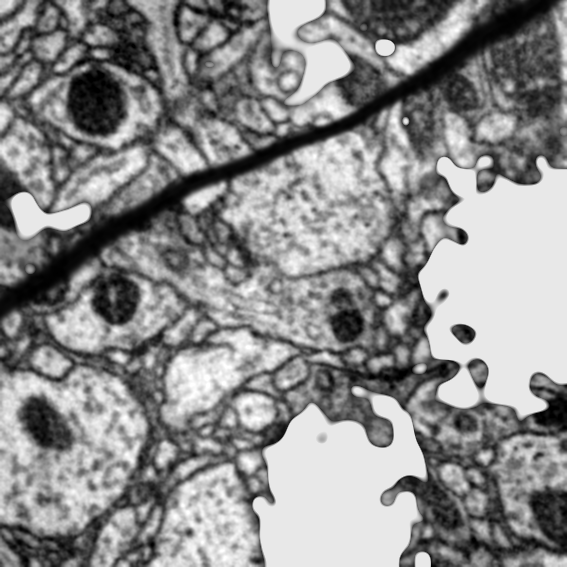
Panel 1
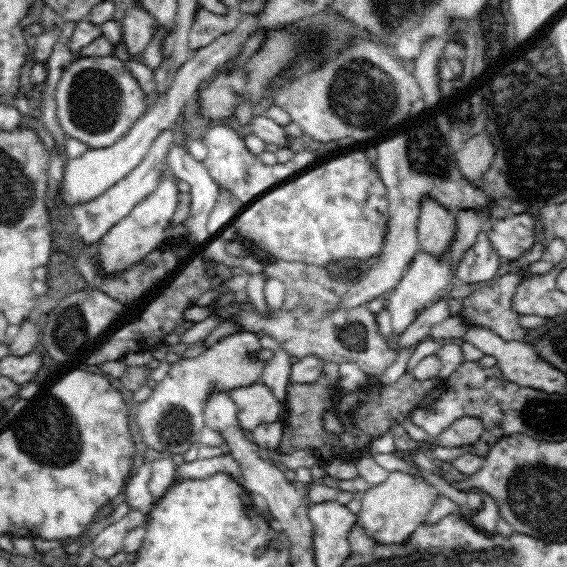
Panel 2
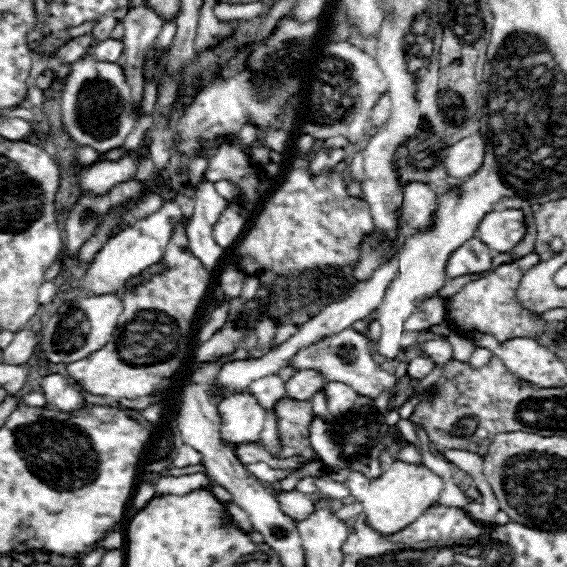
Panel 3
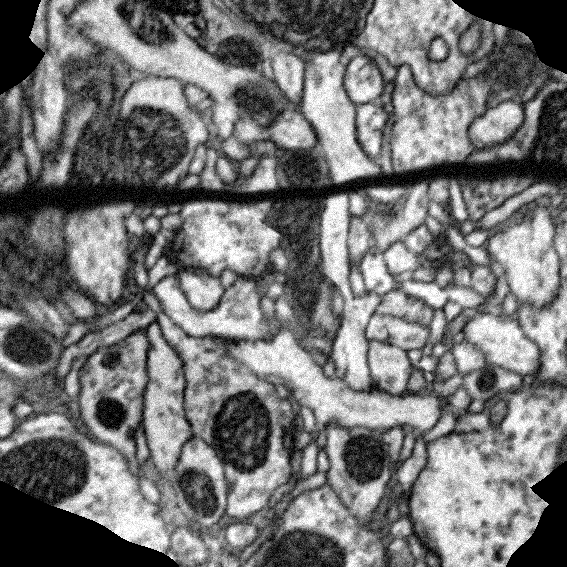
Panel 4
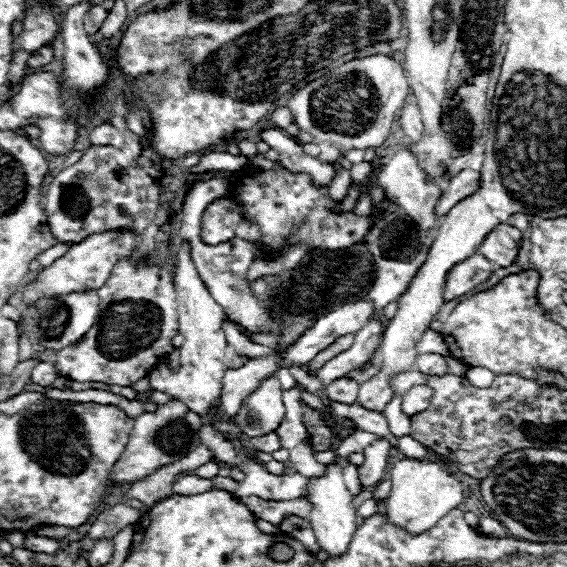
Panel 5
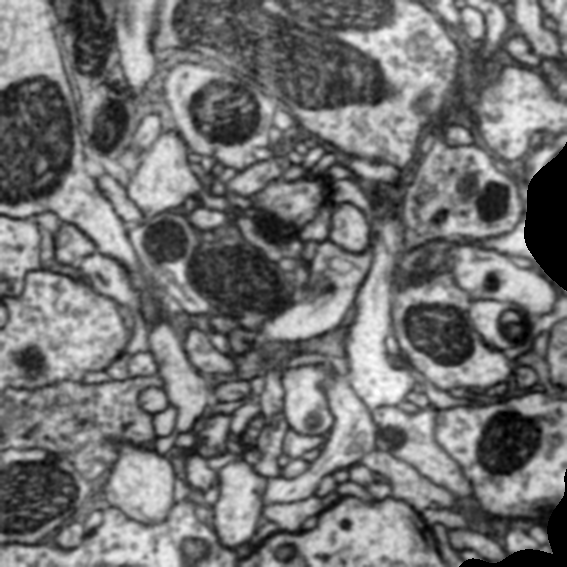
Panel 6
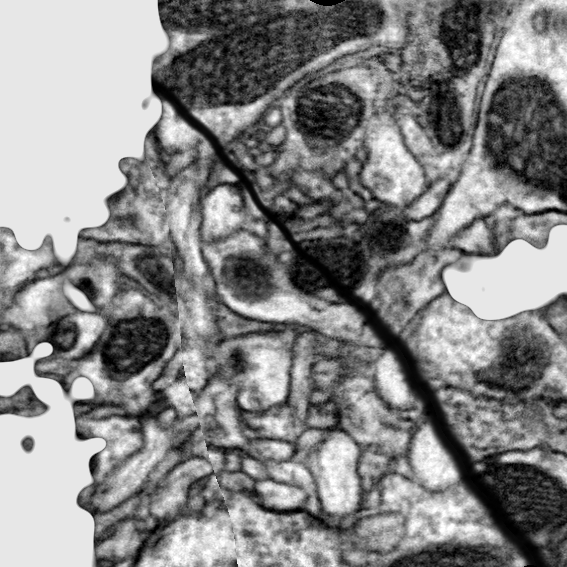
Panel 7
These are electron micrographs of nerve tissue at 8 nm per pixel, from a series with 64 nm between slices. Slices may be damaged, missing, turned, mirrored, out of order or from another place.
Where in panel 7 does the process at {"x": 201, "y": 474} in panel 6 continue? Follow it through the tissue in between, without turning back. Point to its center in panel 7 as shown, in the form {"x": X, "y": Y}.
{"x": 372, "y": 465}

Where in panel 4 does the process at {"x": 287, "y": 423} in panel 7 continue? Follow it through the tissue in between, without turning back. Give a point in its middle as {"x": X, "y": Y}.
{"x": 417, "y": 380}

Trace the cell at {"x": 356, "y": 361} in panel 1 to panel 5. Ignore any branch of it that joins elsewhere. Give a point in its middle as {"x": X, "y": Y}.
{"x": 344, "y": 391}

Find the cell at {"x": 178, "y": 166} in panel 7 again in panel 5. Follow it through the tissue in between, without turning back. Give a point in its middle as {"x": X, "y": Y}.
{"x": 213, "y": 161}

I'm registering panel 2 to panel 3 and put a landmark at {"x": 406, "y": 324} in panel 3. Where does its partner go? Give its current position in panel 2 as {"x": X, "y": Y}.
{"x": 410, "y": 332}

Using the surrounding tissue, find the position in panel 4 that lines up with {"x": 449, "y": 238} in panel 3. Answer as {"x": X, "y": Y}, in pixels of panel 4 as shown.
{"x": 347, "y": 126}

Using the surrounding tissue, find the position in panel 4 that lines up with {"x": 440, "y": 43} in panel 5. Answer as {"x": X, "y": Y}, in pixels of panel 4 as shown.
{"x": 156, "y": 31}

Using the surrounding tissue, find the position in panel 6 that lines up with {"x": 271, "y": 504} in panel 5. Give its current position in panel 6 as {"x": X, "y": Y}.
{"x": 295, "y": 504}

